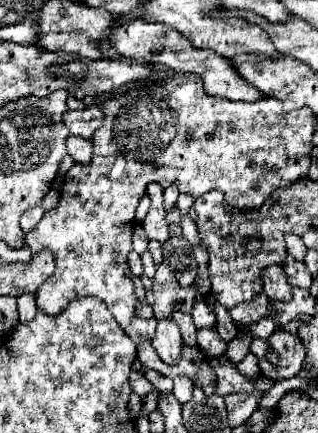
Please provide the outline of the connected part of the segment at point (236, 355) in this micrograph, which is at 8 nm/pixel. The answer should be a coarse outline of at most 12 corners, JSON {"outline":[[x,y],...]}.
{"outline":[[240,332],[228,342],[226,358],[238,364],[248,352],[254,336]]}

